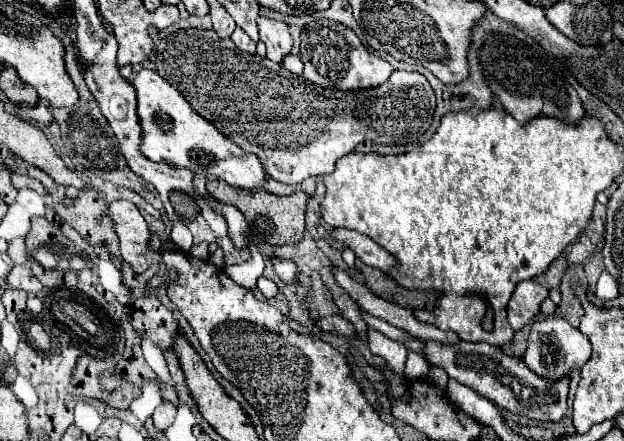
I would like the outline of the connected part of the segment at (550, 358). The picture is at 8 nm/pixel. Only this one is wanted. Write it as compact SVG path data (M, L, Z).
M547 317L543 321L533 323L529 333L529 345L525 351L525 365L537 375L545 375L549 379L559 379L561 375L569 375L575 367L581 367L591 355L591 343L585 339L585 335L575 329L567 319L563 317Z

